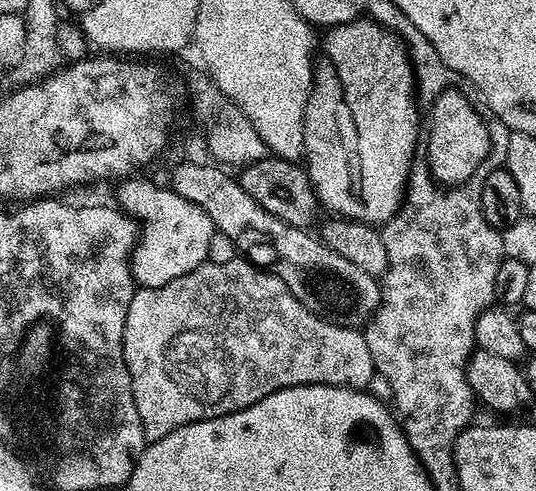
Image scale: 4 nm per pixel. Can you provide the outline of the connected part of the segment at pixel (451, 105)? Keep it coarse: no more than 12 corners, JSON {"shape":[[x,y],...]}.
{"shape":[[456,87],[429,106],[426,164],[469,182],[490,151],[487,120]]}

